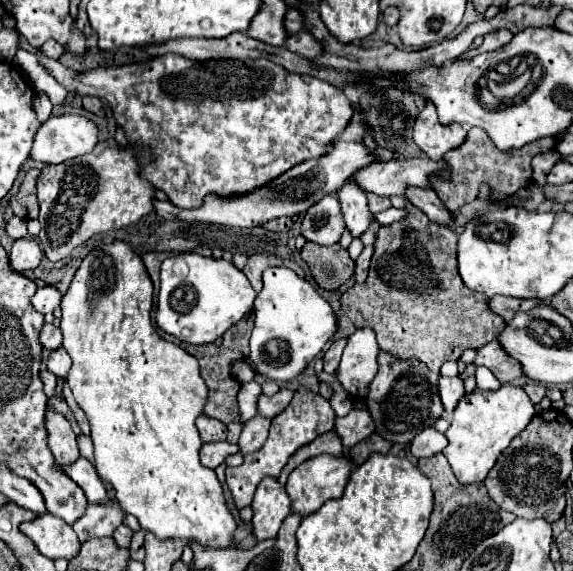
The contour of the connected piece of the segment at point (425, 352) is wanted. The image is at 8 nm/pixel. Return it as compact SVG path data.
M391 197L391 201L393 201L393 207L397 207L397 209L407 209L407 215L405 215L405 219L401 219L399 223L379 229L377 239L375 239L375 251L373 251L373 257L371 257L371 267L369 267L367 281L362 284L354 284L353 287L341 297L341 305L343 305L345 315L355 323L357 329L369 327L369 329L375 331L377 343L379 343L381 351L391 353L391 355L397 357L397 359L413 359L413 357L417 357L417 361L423 361L431 371L437 373L439 367L441 367L445 361L457 361L459 355L461 355L465 349L479 349L479 347L487 345L489 341L497 339L497 335L499 335L501 329L505 327L505 321L503 321L499 315L495 315L493 311L489 311L489 307L487 307L487 297L485 297L485 295L473 293L473 291L469 291L469 289L463 285L463 281L461 281L461 277L459 277L459 273L457 273L457 257L455 257L455 255L457 255L457 251L455 251L455 249L457 249L457 233L455 233L451 227L447 229L447 225L431 223L431 221L425 217L425 213L419 211L417 207L413 207L407 199L393 199L393 197Z

